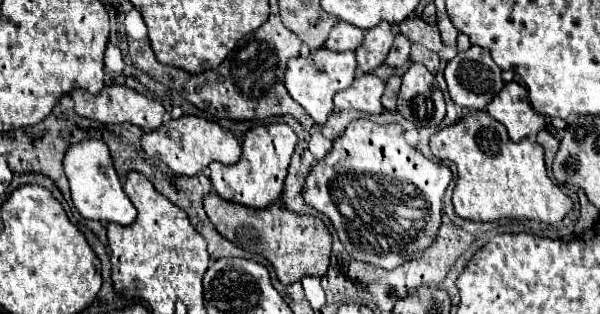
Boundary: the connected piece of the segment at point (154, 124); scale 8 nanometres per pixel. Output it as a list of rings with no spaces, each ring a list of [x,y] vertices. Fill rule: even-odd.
[[[117,84],[105,86],[101,90],[101,94],[89,94],[89,92],[83,92],[83,90],[73,90],[71,98],[75,102],[75,112],[79,116],[97,120],[101,124],[129,122],[129,124],[135,124],[135,126],[143,128],[145,132],[151,132],[151,130],[155,130],[155,128],[159,128],[163,124],[163,116],[165,116],[165,108],[161,106],[161,102],[151,100],[151,98],[147,98],[143,94],[137,94],[135,90],[131,90],[127,86],[117,86]]]

